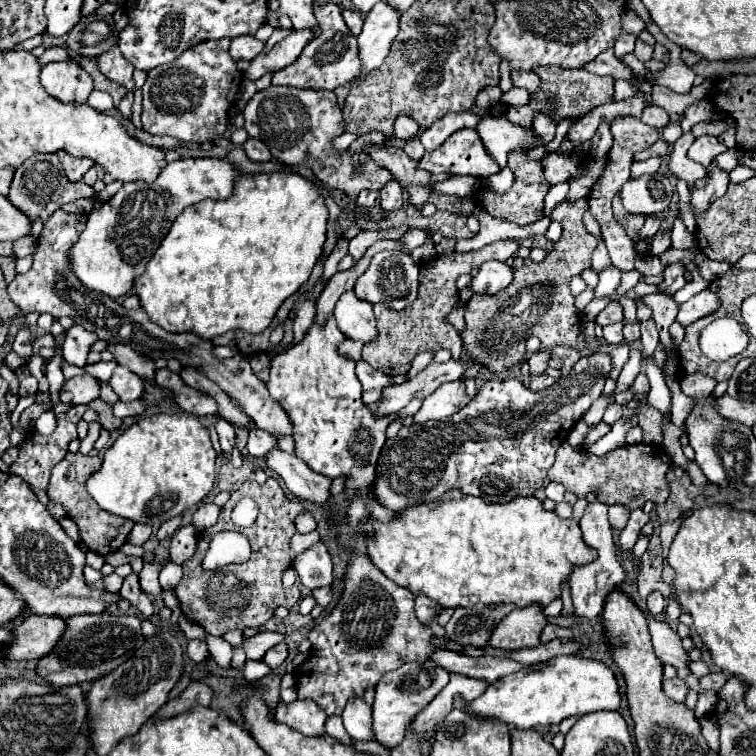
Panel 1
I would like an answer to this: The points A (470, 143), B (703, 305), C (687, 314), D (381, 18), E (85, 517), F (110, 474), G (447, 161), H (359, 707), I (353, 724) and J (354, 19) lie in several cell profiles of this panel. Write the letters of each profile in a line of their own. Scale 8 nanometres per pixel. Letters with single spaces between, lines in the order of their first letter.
A G
B C
D
E
F
H I
J

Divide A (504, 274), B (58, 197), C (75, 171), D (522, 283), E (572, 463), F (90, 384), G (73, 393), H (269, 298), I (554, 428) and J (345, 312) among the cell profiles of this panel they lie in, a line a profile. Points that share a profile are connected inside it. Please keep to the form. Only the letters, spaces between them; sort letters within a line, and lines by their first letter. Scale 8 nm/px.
A
B
C
D
E
F G
H
I
J

